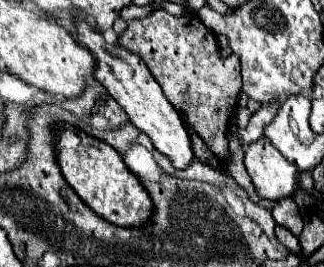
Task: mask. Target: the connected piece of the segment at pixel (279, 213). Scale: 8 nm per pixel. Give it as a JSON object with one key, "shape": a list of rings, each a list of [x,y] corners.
{"shape":[[[285,198],[285,200],[277,202],[277,206],[273,210],[273,218],[275,218],[277,224],[291,230],[293,236],[299,236],[301,230],[303,230],[303,218],[297,210],[297,204],[291,198]]]}

